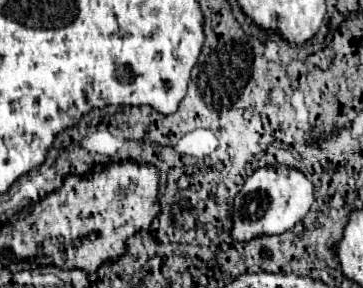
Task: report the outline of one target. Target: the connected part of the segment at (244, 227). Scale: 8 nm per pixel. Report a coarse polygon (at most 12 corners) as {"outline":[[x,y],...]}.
{"outline":[[283,164],[255,170],[233,202],[231,238],[283,234],[313,184]]}

